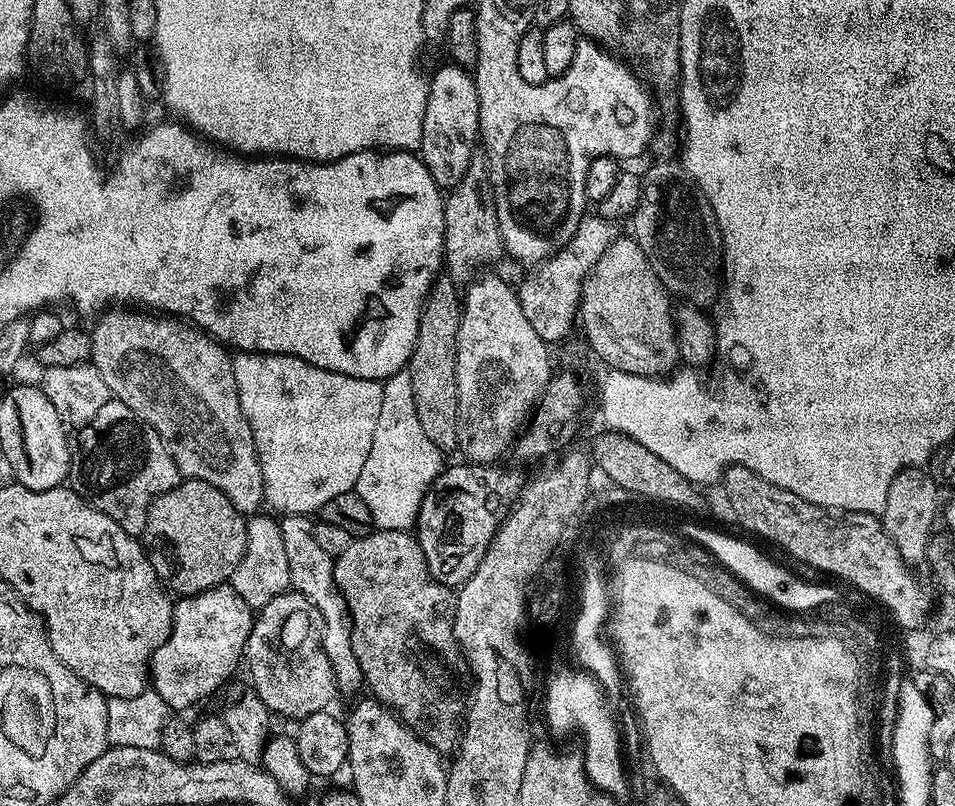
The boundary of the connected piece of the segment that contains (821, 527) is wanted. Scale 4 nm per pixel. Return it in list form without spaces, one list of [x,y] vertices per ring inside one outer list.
[[[746,466],[728,468],[724,471],[722,485],[724,496],[736,515],[736,520],[748,532],[777,544],[784,552],[789,552],[796,560],[817,568],[820,572],[829,572],[848,584],[853,584],[860,592],[865,592],[872,600],[877,600],[884,608],[892,611],[891,619],[904,628],[916,628],[928,614],[928,596],[924,588],[912,577],[913,569],[898,554],[898,546],[886,534],[883,519],[871,512],[837,512],[835,508],[820,508],[817,504],[798,498],[798,494],[790,494],[790,490],[782,490],[766,478],[758,478],[754,470],[746,470]]]

